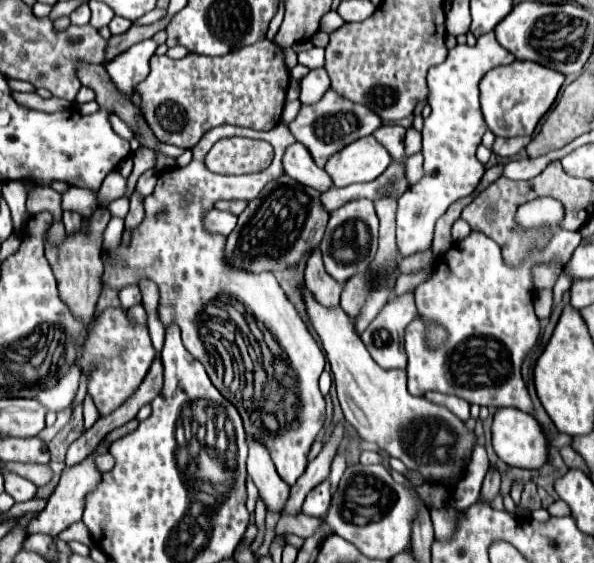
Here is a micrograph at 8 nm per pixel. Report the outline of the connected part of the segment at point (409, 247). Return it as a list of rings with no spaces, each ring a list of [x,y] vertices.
[[[486,33],[478,37],[474,47],[456,45],[448,51],[444,63],[428,71],[428,103],[432,107],[432,115],[424,119],[422,129],[424,177],[398,199],[396,209],[396,241],[402,255],[412,255],[416,251],[428,249],[432,245],[436,221],[454,201],[472,195],[472,191],[480,183],[486,169],[476,159],[476,147],[488,127],[478,103],[478,83],[490,69],[508,65],[512,61],[514,55],[498,45],[494,33]]]

